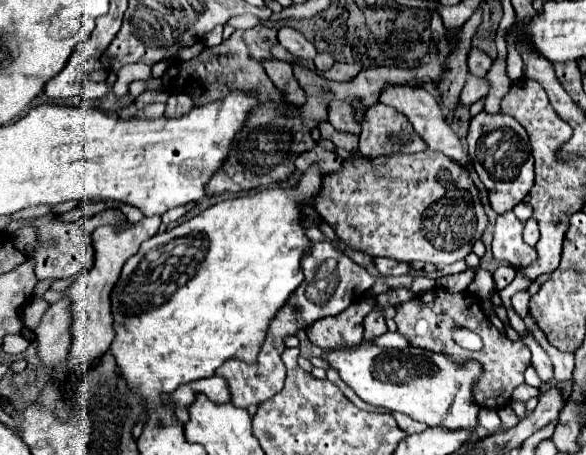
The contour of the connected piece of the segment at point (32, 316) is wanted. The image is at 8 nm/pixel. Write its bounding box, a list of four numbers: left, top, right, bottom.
[21,299,49,329]

